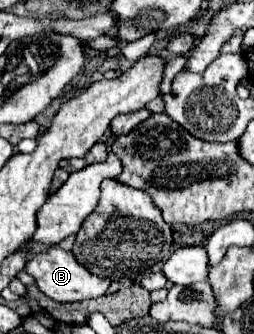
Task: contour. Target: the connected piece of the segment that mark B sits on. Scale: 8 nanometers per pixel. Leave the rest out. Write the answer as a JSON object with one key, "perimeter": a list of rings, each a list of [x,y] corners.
{"perimeter":[[[51,246],[43,252],[39,252],[37,256],[33,256],[25,268],[27,274],[31,274],[35,278],[35,284],[39,286],[39,290],[53,298],[55,302],[81,302],[81,300],[89,300],[89,298],[99,298],[107,292],[109,288],[109,280],[107,278],[97,278],[95,274],[89,274],[89,270],[85,270],[85,266],[81,266],[71,252],[61,250],[59,246]]]}

